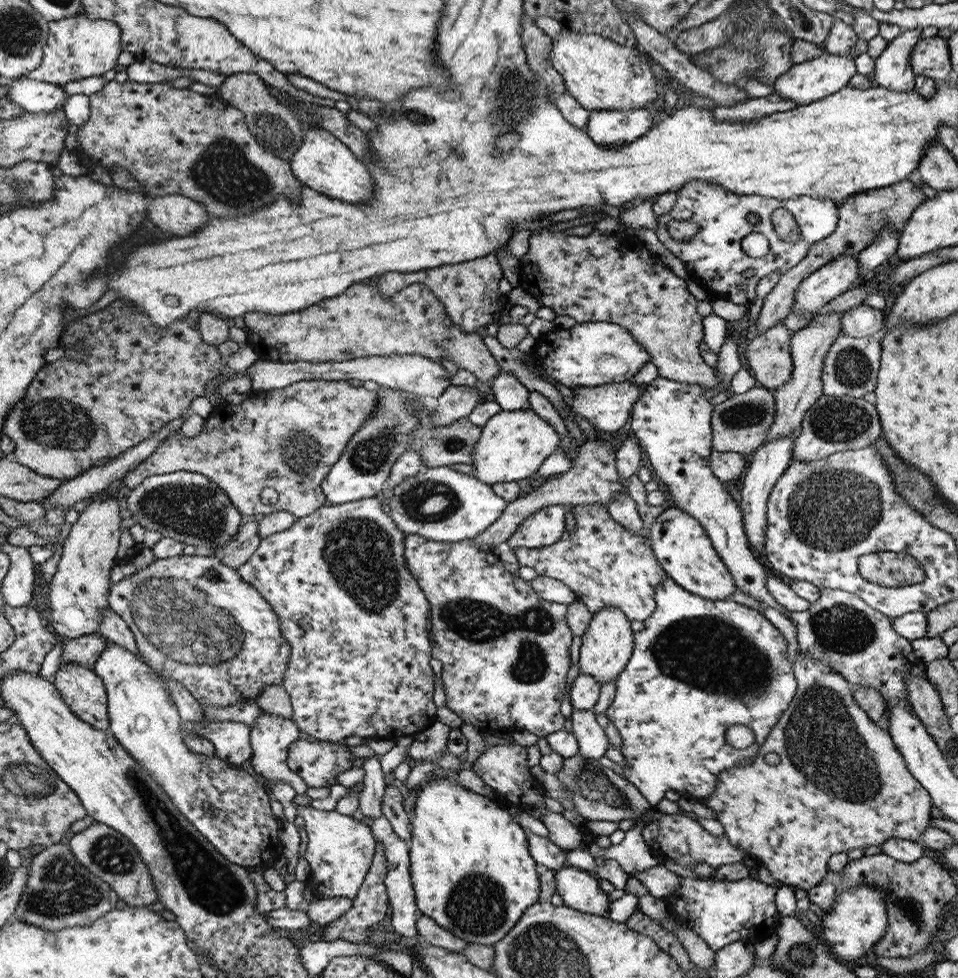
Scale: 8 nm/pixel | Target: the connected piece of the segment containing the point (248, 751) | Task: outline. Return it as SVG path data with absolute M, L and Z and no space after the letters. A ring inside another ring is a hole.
M192 722L183 724L183 738L190 733L211 739L215 745L216 756L233 766L246 767L254 748L251 746L251 728L242 722Z

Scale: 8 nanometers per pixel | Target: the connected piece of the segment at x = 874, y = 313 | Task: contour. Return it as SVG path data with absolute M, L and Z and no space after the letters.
M859 305L846 311L840 319L840 335L862 338L880 335L883 324L882 311L867 305Z

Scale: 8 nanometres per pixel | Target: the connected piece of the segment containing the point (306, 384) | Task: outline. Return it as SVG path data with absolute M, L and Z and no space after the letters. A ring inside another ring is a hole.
M301 380L290 386L274 390L251 390L240 404L224 402L213 408L204 422L204 428L196 436L188 438L178 432L162 442L160 448L145 458L124 476L124 484L133 489L148 477L168 474L177 470L188 470L205 474L227 492L240 514L253 518L255 514L270 514L286 511L298 519L307 517L322 505L327 497L322 488L323 481L334 468L351 438L372 418L378 408L378 391L352 386L348 381ZM264 488L274 488L278 494L276 504L264 504L260 494Z

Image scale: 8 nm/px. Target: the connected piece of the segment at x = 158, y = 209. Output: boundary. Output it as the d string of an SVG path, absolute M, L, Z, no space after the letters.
M180 194L154 196L151 204L152 210L148 210L148 218L152 218L152 224L178 236L198 230L208 218L204 206Z

